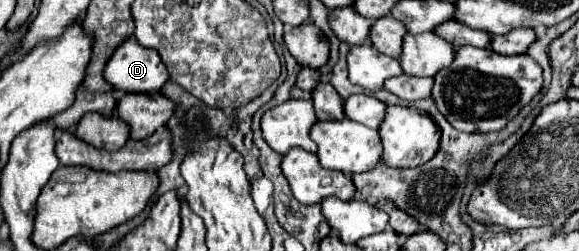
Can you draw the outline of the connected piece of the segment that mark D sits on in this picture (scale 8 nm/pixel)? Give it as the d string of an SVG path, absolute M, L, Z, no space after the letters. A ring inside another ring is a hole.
M125 39L109 57L103 77L113 89L127 93L151 93L159 91L169 79L159 53L153 49L141 49L137 41Z

